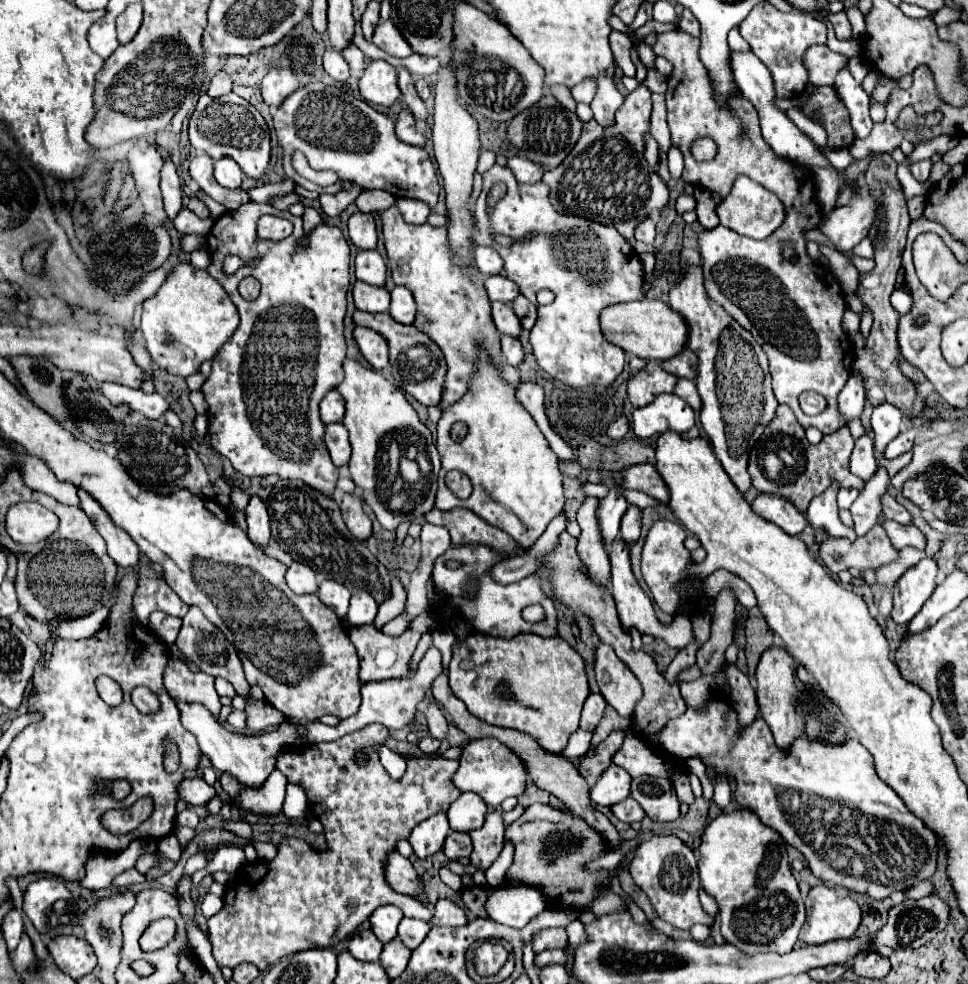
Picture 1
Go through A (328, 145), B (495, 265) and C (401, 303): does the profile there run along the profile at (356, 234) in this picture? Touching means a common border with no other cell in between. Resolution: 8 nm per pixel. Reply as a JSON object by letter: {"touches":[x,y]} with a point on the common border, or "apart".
{"A":"apart","B":"apart","C":"apart"}

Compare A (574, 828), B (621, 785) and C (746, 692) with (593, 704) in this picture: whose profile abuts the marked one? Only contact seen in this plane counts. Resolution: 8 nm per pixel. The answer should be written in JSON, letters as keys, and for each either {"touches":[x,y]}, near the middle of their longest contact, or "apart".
{"A":"apart","B":"apart","C":"apart"}

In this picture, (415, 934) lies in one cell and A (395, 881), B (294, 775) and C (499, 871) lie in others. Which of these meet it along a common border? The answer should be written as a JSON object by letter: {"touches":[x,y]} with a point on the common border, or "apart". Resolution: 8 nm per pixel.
{"A":"apart","B":{"touches":[417,919]},"C":"apart"}

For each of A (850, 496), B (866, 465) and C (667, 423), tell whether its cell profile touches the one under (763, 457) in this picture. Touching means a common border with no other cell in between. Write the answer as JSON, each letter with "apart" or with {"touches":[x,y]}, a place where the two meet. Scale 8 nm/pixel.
{"A":{"touches":[851,488]},"B":{"touches":[848,465]},"C":"apart"}

